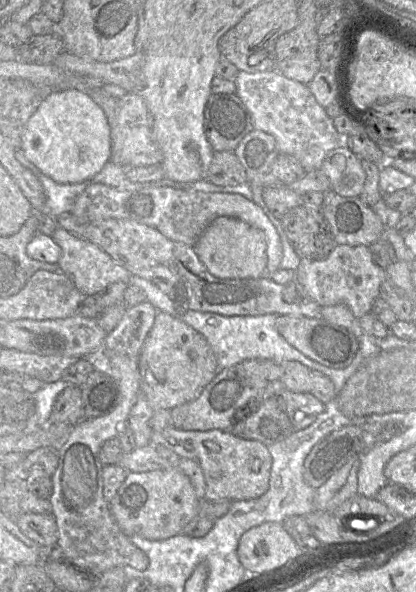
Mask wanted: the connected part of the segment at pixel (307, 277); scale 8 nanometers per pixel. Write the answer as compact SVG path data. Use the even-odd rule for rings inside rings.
M336 244L331 253L324 259L300 259L296 269L295 279L303 287L306 296L319 306L344 304L351 310L352 314L359 319L370 312L373 301L379 297L380 285L386 279L386 273L384 269L381 269L373 262L367 246Z

